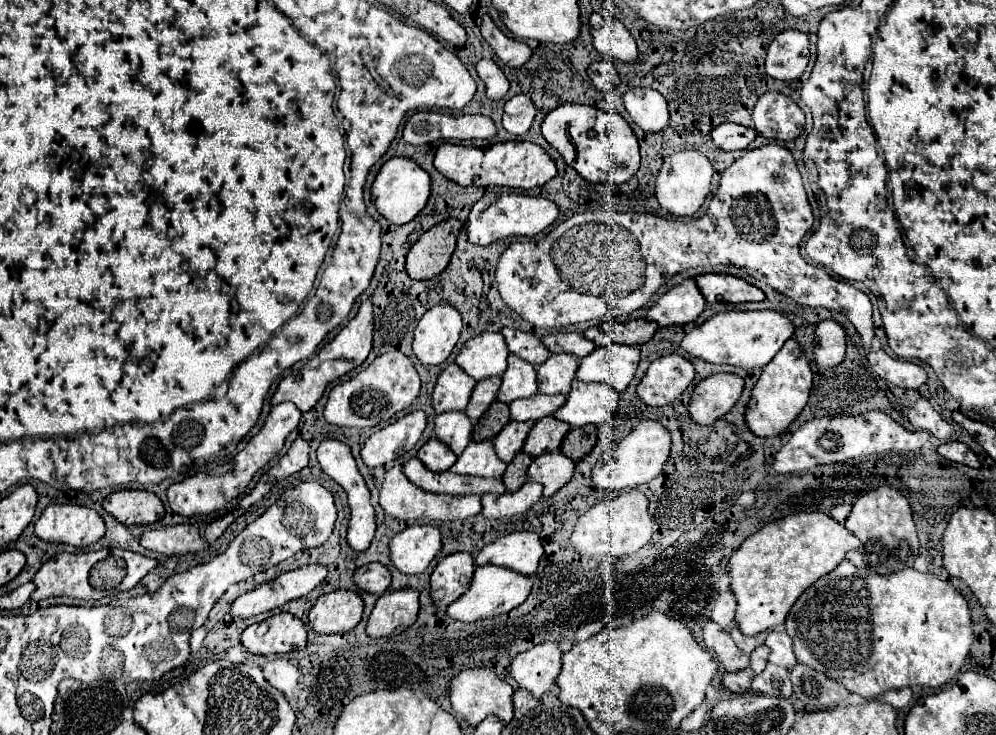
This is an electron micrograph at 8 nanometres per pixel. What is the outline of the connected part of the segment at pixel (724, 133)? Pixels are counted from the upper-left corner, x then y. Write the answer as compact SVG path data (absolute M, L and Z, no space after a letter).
M733 122L719 124L711 132L711 138L713 138L715 146L725 150L725 152L745 150L755 140L755 136L757 136L757 132L753 128L747 128L747 126L741 126L741 124L733 124Z

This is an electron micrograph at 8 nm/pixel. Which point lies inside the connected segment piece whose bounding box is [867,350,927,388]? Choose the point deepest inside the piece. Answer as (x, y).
(904, 374)

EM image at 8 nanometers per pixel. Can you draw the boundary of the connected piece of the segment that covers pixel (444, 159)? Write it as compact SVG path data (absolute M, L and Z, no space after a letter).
M501 142L485 148L441 144L435 152L435 168L461 186L511 186L511 188L537 188L557 176L557 166L551 156L533 142Z

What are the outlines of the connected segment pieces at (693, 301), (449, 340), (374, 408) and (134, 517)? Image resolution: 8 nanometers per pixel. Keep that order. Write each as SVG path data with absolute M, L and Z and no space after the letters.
M685 278L681 284L665 292L653 308L649 308L647 320L657 322L659 326L687 324L697 320L697 316L703 310L705 310L705 300L697 288L695 278Z
M437 304L427 310L417 328L413 340L413 352L425 366L443 364L447 356L453 352L459 334L463 328L463 320L457 308L449 304Z
M397 350L381 354L355 378L333 386L325 406L325 420L335 426L357 426L357 428L381 426L389 422L397 412L409 408L419 396L419 388L421 378L413 362L405 354Z
M117 490L103 500L103 508L121 524L153 524L165 516L161 498L147 490Z

